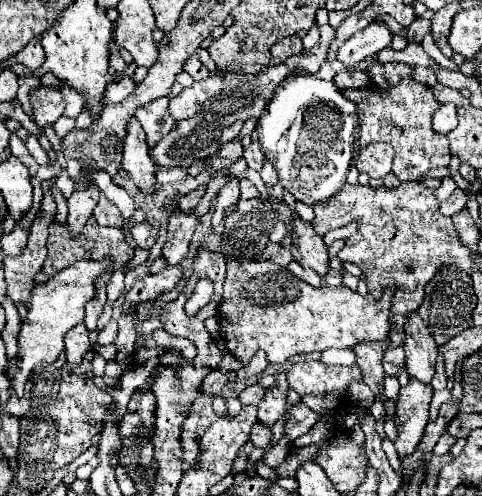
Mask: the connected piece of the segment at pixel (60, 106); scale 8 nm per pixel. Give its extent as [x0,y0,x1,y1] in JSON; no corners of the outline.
[30,90,64,128]

